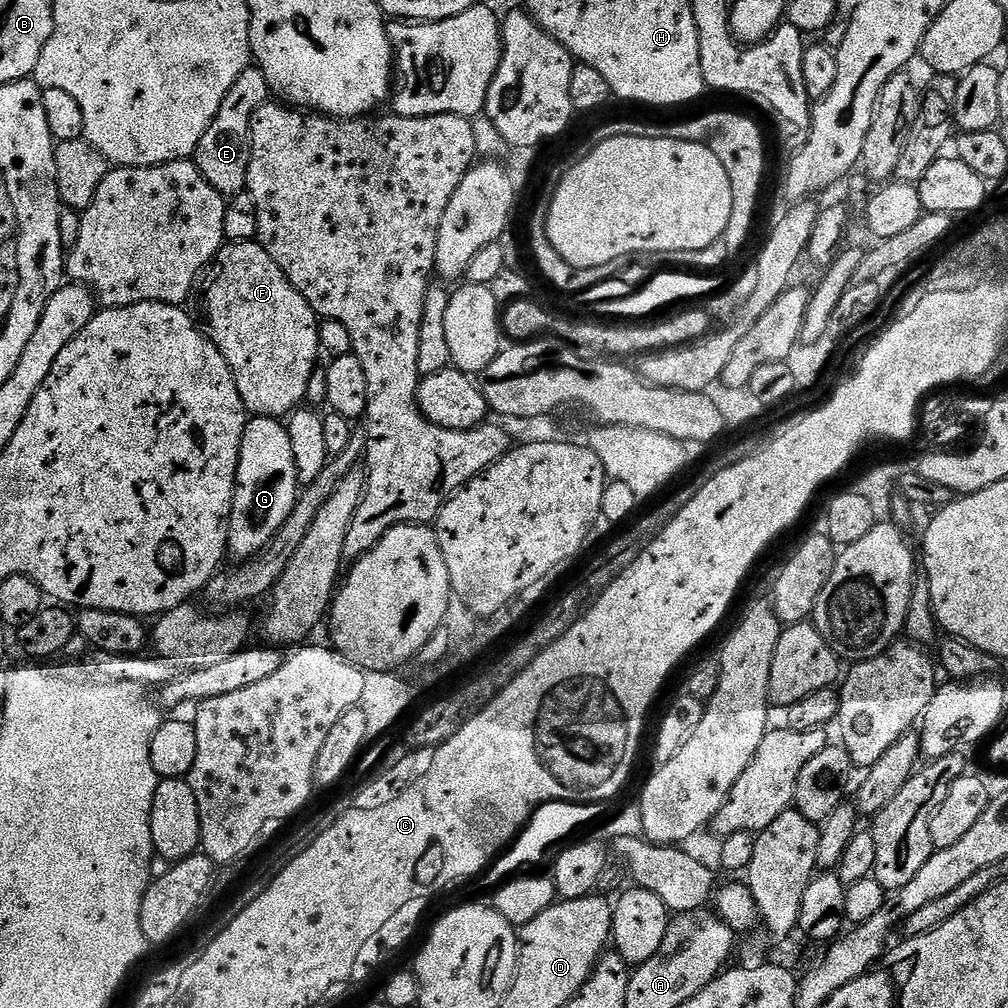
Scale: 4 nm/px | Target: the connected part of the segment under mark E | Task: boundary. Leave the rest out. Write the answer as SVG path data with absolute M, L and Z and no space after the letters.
M248 67L238 74L238 82L230 86L230 94L222 102L214 122L210 122L210 130L202 134L202 142L198 142L194 162L198 170L225 198L237 196L248 186L250 170L250 154L252 153L252 115L269 99L270 89L260 69Z

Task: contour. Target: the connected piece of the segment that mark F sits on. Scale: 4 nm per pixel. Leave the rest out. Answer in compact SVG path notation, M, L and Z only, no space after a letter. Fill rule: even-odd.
M259 242L225 243L196 280L191 304L200 331L226 358L252 416L284 418L305 403L310 374L322 356L318 317Z

